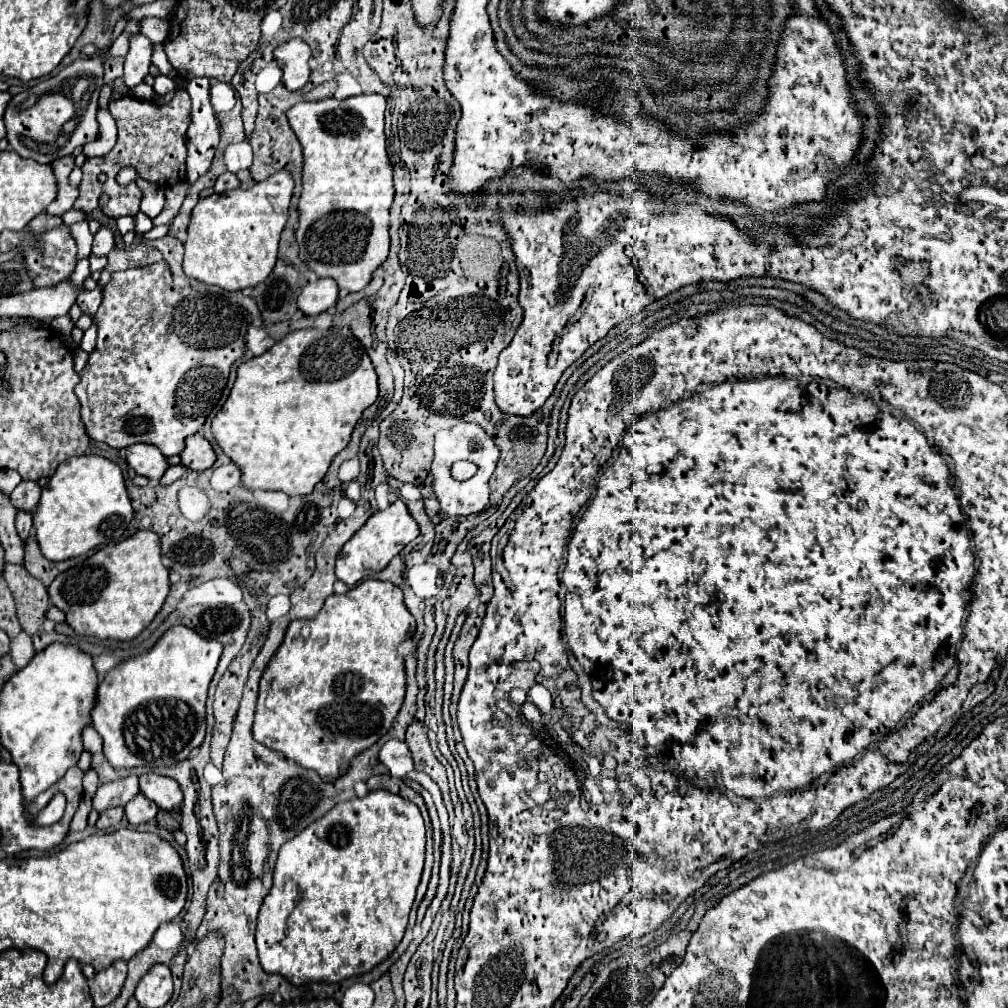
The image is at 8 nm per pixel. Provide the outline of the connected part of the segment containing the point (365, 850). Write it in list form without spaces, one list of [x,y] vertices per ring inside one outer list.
[[[372,790],[364,798],[352,798],[348,802],[342,802],[340,806],[332,808],[332,812],[324,814],[310,826],[306,826],[300,834],[296,834],[292,840],[288,840],[278,854],[276,868],[274,868],[274,886],[270,894],[266,896],[260,914],[258,914],[258,926],[256,926],[256,944],[258,944],[258,954],[260,954],[260,964],[266,972],[270,974],[280,974],[294,986],[308,984],[308,982],[340,982],[344,978],[360,976],[370,972],[374,966],[384,962],[400,944],[406,924],[408,924],[408,914],[414,904],[416,888],[422,878],[422,866],[424,866],[424,846],[426,846],[426,830],[424,830],[424,820],[416,804],[388,792],[388,790]]]

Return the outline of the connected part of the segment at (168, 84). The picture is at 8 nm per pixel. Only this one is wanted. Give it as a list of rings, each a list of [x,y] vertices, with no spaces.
[[[156,76],[156,82],[154,82],[154,90],[160,94],[160,96],[164,96],[164,94],[168,94],[170,90],[174,90],[176,88],[176,84],[168,78],[168,76]]]

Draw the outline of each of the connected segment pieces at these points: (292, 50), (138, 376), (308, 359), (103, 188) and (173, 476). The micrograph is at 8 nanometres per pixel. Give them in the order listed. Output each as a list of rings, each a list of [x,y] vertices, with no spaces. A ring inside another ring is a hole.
[[[292,38],[274,50],[274,60],[282,68],[282,82],[288,90],[300,90],[310,78],[310,46],[302,38]]]
[[[162,260],[156,262],[152,266],[142,266],[142,268],[132,268],[132,270],[124,270],[124,272],[114,272],[112,280],[104,286],[104,300],[96,312],[96,322],[98,322],[98,340],[96,340],[96,350],[90,354],[88,364],[84,366],[84,370],[80,372],[80,384],[76,386],[76,396],[82,404],[82,422],[90,434],[92,440],[98,442],[106,442],[112,448],[128,448],[132,444],[138,442],[146,442],[152,446],[158,446],[162,450],[162,454],[168,456],[178,456],[184,450],[184,440],[192,434],[196,434],[208,414],[212,412],[212,408],[218,404],[218,400],[222,398],[222,390],[228,384],[228,376],[230,376],[230,366],[244,356],[246,350],[246,332],[250,326],[250,314],[236,302],[230,302],[226,296],[222,294],[202,294],[194,288],[176,288],[172,282],[172,272],[170,266]]]
[[[344,326],[344,328],[330,328],[330,330],[318,330],[318,328],[294,330],[286,338],[282,338],[280,342],[276,342],[262,356],[256,356],[256,358],[252,358],[248,362],[242,362],[238,366],[238,376],[236,376],[236,382],[232,386],[230,398],[224,404],[222,414],[216,414],[216,418],[212,420],[212,432],[214,432],[216,442],[222,446],[222,450],[240,466],[240,470],[242,470],[242,482],[244,482],[246,488],[250,488],[250,490],[256,490],[256,488],[260,488],[260,490],[282,490],[288,496],[306,496],[306,494],[312,494],[314,486],[326,476],[332,458],[342,448],[348,446],[352,430],[358,424],[358,420],[362,418],[362,412],[378,400],[378,394],[380,394],[380,388],[378,388],[376,370],[374,370],[374,366],[372,366],[372,362],[370,362],[370,358],[366,354],[366,350],[364,350],[364,346],[360,344],[360,340],[352,334],[352,330],[348,326]]]
[[[176,90],[172,102],[156,104],[148,100],[140,100],[134,96],[124,96],[116,102],[110,102],[110,114],[118,126],[118,140],[116,146],[102,158],[88,158],[82,166],[84,178],[78,186],[80,196],[74,202],[76,210],[92,212],[94,208],[102,206],[102,212],[112,218],[120,216],[136,216],[140,210],[140,190],[136,182],[126,186],[116,182],[118,172],[124,166],[134,166],[138,176],[144,180],[152,180],[164,188],[170,188],[182,180],[186,180],[186,132],[192,122],[190,118],[190,96],[186,90]],[[102,194],[108,196],[108,202],[102,204]]]
[[[178,464],[178,466],[170,466],[168,470],[166,470],[166,476],[160,480],[160,484],[172,484],[174,480],[178,480],[182,474],[186,474],[188,472],[188,468],[186,466],[182,466],[182,464]]]

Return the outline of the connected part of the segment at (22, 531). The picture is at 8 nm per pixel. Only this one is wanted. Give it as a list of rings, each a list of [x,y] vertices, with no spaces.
[[[18,512],[18,516],[16,516],[16,530],[18,530],[18,536],[22,538],[22,542],[28,542],[30,528],[32,528],[30,512]]]

